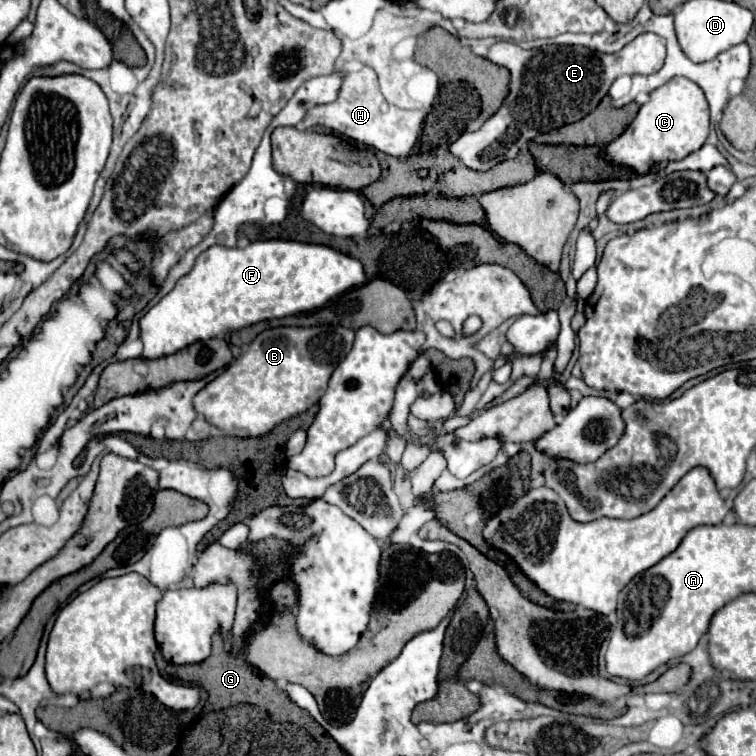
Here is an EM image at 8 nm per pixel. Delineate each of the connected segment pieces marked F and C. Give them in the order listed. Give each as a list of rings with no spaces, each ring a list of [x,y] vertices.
[[[284,239],[252,241],[244,249],[214,245],[206,249],[196,259],[192,271],[184,275],[176,283],[176,287],[140,319],[140,339],[144,343],[142,357],[158,359],[162,355],[172,355],[194,341],[218,337],[220,333],[226,333],[230,329],[242,329],[264,319],[280,319],[318,309],[332,297],[362,283],[364,283],[362,263],[354,257],[338,253],[328,245]]]
[[[674,77],[650,93],[650,99],[640,107],[628,129],[604,147],[604,155],[612,163],[632,167],[636,173],[648,173],[654,163],[680,161],[698,151],[708,137],[708,101],[704,91],[686,77]]]

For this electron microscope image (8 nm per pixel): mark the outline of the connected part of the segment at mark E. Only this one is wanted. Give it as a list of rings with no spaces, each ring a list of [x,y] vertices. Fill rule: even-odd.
[[[642,33],[616,53],[600,53],[578,45],[546,45],[540,49],[522,49],[516,43],[500,41],[486,55],[492,63],[510,69],[510,93],[502,107],[476,133],[460,135],[450,151],[464,165],[488,171],[494,165],[516,157],[522,143],[540,133],[548,133],[568,123],[576,123],[596,109],[608,93],[612,81],[620,75],[652,75],[662,69],[666,49],[664,41],[654,33]]]

